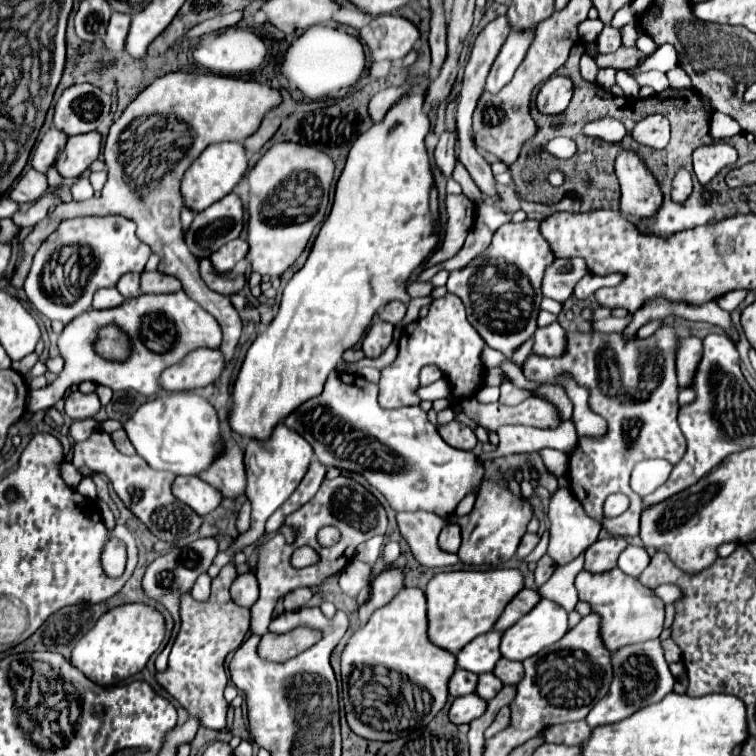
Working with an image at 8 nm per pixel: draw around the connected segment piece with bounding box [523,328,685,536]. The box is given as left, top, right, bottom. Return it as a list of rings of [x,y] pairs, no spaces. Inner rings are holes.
[[[659,328],[651,338],[647,340],[623,340],[621,334],[601,334],[601,332],[569,332],[567,334],[567,352],[560,357],[535,356],[529,354],[527,360],[523,362],[523,372],[529,380],[537,382],[549,382],[557,377],[559,372],[569,372],[577,384],[589,390],[589,408],[603,416],[607,420],[607,432],[601,438],[579,438],[577,446],[569,452],[567,458],[567,470],[565,476],[569,480],[569,490],[573,496],[581,502],[583,510],[587,512],[589,518],[601,522],[601,526],[613,534],[613,536],[637,536],[639,534],[639,516],[643,510],[643,500],[637,496],[631,486],[629,486],[629,476],[631,470],[637,462],[647,460],[647,458],[665,458],[671,464],[677,464],[681,456],[685,454],[685,436],[679,430],[677,424],[677,394],[679,394],[679,384],[675,376],[675,344],[677,336],[673,334],[671,328]],[[621,492],[629,498],[629,508],[617,516],[617,518],[605,518],[603,516],[603,504],[609,494]]]

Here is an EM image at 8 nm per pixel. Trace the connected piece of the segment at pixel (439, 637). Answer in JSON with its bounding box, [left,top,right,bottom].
[427,568,523,654]

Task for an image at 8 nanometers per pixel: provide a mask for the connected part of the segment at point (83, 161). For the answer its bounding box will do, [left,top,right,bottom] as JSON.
[55,132,101,178]

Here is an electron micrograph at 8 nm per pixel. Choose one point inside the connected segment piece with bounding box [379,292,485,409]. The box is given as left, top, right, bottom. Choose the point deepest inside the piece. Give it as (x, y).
(444, 338)

